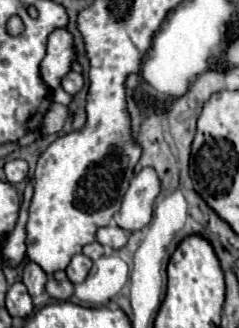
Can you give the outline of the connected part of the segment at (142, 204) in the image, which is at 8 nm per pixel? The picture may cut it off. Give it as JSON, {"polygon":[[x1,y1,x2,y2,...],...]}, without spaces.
{"polygon":[[142,168,122,198,122,208,114,214,114,222,124,230,142,230,152,218,152,206,160,194,160,178,154,168]]}

